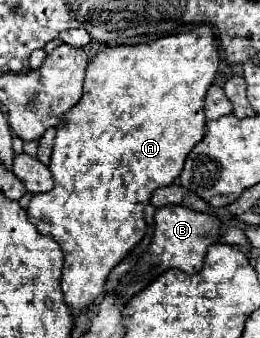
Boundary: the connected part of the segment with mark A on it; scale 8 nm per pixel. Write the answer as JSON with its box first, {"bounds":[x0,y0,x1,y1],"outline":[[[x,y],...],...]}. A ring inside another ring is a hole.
{"bounds":[27,25,219,313],"outline":[[[207,25],[193,27],[189,31],[181,31],[181,33],[175,33],[175,35],[157,39],[157,41],[141,43],[141,45],[115,45],[115,47],[107,47],[105,51],[97,53],[89,61],[85,83],[83,83],[83,97],[81,97],[81,101],[75,107],[71,107],[65,113],[63,121],[57,127],[57,137],[55,137],[53,155],[51,155],[51,163],[49,163],[49,171],[53,173],[55,187],[51,191],[47,191],[47,193],[35,193],[33,199],[31,199],[31,203],[29,203],[29,209],[27,209],[27,215],[29,215],[31,223],[41,233],[53,235],[53,239],[61,245],[61,249],[65,253],[61,289],[63,289],[63,295],[65,295],[65,303],[71,309],[79,309],[79,313],[87,311],[89,305],[93,305],[95,299],[105,293],[105,283],[107,283],[107,277],[113,271],[113,267],[143,239],[145,229],[147,229],[143,211],[151,203],[151,193],[155,189],[159,189],[159,187],[171,185],[179,177],[187,153],[205,135],[205,123],[207,123],[207,119],[205,119],[205,113],[203,113],[203,99],[205,99],[205,93],[207,93],[207,89],[209,89],[215,73],[217,73],[217,67],[219,67],[219,53],[217,53],[217,45],[215,45],[215,39],[213,39],[213,31]]]}

